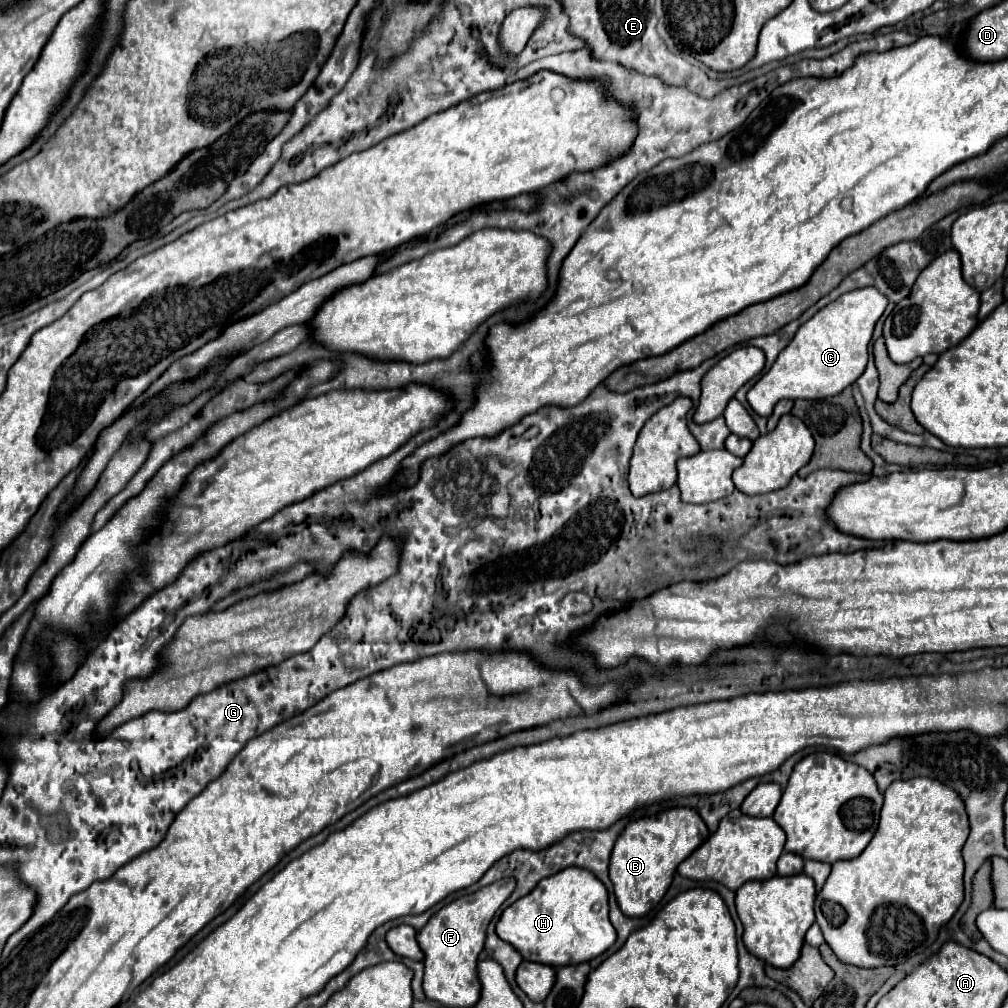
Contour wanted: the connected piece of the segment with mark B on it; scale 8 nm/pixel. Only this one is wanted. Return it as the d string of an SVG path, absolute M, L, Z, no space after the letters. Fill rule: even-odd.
M688 807L668 809L652 817L630 821L622 835L616 839L610 859L610 879L614 883L614 895L618 907L628 917L644 917L654 909L668 891L676 867L706 839L710 831L702 817Z

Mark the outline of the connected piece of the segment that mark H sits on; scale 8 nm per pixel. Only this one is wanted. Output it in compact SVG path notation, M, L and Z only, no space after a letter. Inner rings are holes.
M570 867L542 879L530 895L506 907L496 923L496 935L510 943L526 961L550 967L590 961L616 941L616 929L608 919L606 887L594 873L580 867Z

